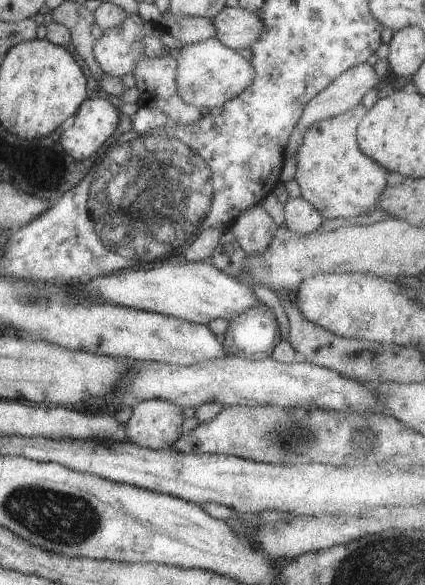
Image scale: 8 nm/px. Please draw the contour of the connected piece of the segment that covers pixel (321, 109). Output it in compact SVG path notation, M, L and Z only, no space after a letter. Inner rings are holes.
M367 62L352 67L345 73L342 73L342 75L340 75L336 81L332 81L324 91L312 97L310 102L302 109L301 117L298 119L298 123L296 123L296 127L294 127L294 131L292 131L292 135L290 135L290 140L286 145L283 157L287 159L296 156L296 151L298 151L304 133L308 131L308 127L312 127L312 125L318 121L324 121L324 119L330 119L336 117L336 115L346 113L347 110L354 109L356 105L361 104L364 95L379 82L380 79L374 67Z

